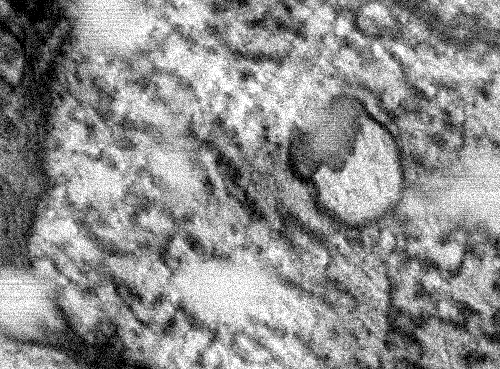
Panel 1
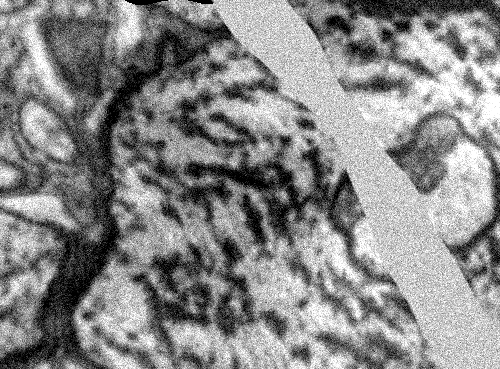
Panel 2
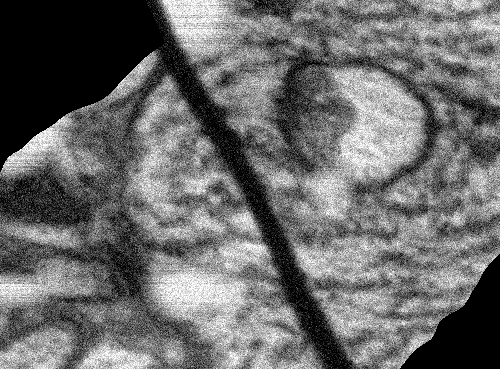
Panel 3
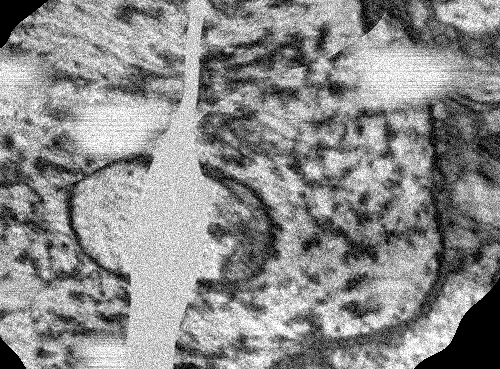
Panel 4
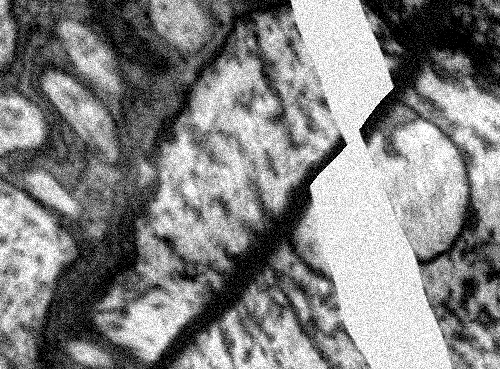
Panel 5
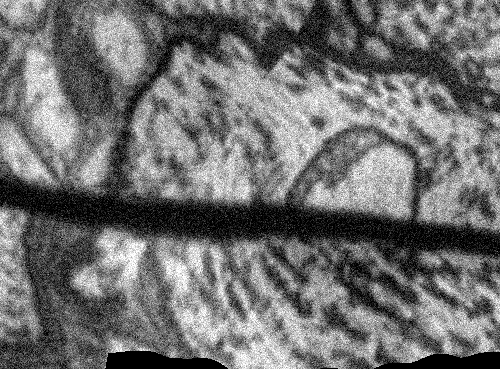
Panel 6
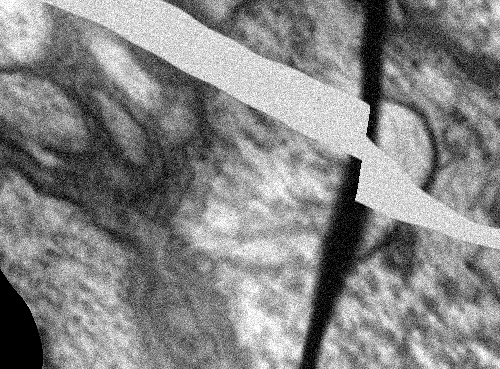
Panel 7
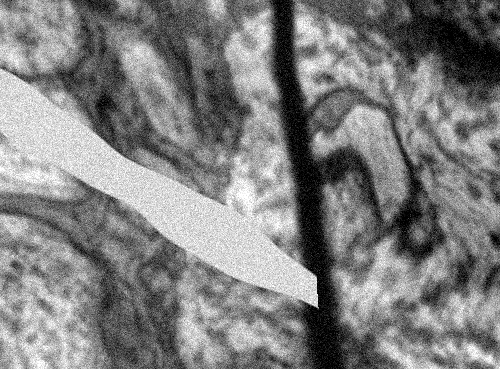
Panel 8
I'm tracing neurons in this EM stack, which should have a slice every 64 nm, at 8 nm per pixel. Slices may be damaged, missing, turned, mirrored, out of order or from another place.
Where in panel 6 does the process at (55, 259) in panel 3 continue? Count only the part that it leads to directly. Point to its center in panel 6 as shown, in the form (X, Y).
(31, 172)

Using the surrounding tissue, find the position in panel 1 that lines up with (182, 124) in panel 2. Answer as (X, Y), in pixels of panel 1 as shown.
(139, 77)

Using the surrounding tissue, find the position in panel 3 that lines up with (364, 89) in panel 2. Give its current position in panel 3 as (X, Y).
(218, 89)

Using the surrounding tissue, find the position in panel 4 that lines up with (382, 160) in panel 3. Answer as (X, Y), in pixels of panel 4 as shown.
(114, 183)

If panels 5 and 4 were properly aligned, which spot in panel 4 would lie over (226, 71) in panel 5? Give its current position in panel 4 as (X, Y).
(412, 194)

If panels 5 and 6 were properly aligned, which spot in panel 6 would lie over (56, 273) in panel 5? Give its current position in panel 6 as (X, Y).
(11, 234)

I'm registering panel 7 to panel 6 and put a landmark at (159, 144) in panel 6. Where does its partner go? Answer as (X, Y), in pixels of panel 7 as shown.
(223, 110)

